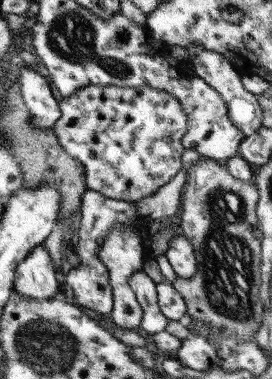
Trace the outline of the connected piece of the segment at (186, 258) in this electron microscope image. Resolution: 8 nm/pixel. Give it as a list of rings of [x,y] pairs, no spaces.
[[[175,234],[168,243],[168,248],[163,253],[167,262],[172,266],[177,277],[177,282],[190,277],[196,269],[194,250],[188,239],[180,234]]]

